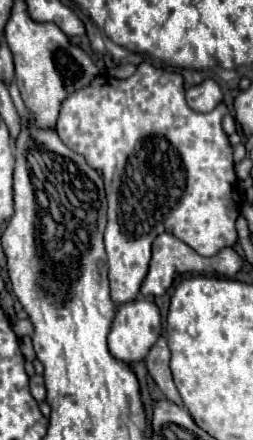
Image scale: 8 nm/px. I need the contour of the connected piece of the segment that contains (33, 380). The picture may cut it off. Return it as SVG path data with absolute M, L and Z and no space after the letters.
M35 374L30 378L30 391L34 399L38 403L42 403L46 399L46 389L42 375Z

